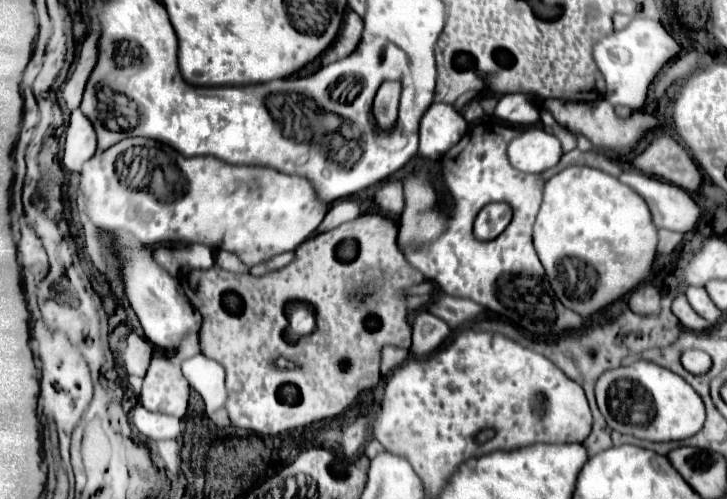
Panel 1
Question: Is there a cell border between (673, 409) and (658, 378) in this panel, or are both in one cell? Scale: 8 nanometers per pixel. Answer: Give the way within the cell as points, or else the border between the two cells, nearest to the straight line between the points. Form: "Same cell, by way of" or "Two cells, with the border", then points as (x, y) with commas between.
Same cell, by way of (672, 409)

